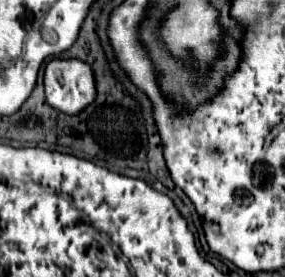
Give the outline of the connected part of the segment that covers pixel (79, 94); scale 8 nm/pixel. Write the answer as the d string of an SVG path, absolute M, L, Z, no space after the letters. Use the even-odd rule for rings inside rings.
M53 58L45 66L43 84L49 106L63 114L79 114L95 98L93 72L77 58Z

